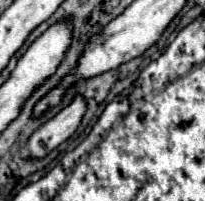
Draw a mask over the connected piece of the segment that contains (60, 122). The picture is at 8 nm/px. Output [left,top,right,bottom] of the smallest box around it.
[27,95,87,159]

